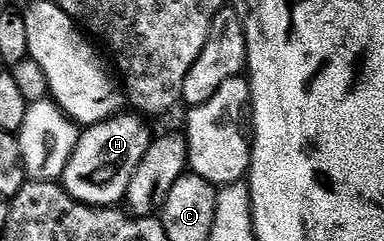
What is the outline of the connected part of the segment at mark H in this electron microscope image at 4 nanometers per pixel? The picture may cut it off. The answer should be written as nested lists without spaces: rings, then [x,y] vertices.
[[[124,112],[81,131],[84,133],[74,145],[62,175],[62,185],[74,200],[90,207],[115,207],[125,199],[131,178],[152,141],[152,133],[136,116]]]

